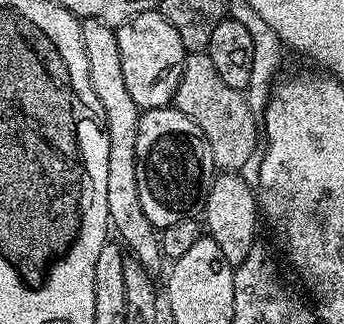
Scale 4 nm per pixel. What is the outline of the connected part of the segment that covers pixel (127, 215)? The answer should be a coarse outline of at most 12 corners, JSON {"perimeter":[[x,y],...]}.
{"perimeter":[[81,21],[103,107],[107,211],[120,244],[149,272],[163,262],[143,215],[131,99],[114,26]]}

